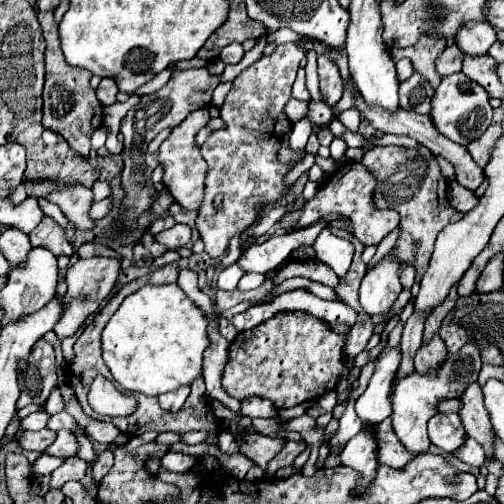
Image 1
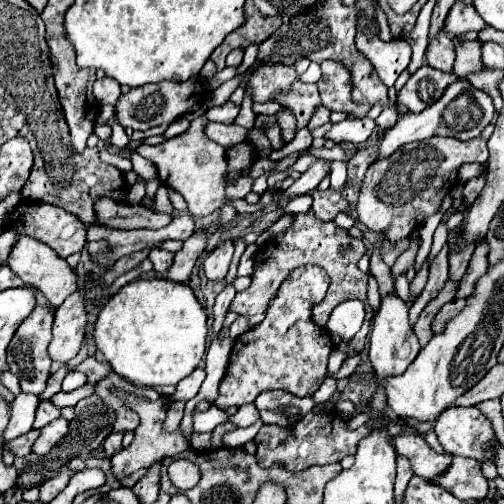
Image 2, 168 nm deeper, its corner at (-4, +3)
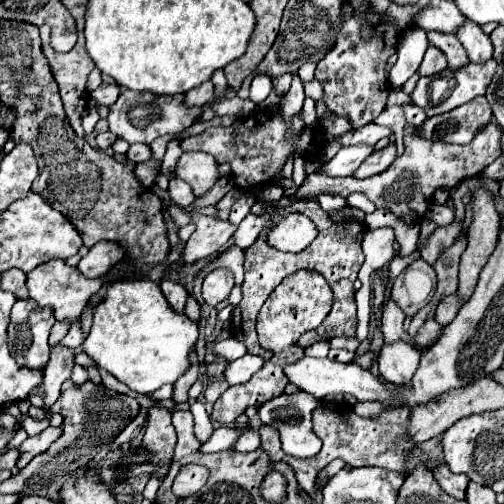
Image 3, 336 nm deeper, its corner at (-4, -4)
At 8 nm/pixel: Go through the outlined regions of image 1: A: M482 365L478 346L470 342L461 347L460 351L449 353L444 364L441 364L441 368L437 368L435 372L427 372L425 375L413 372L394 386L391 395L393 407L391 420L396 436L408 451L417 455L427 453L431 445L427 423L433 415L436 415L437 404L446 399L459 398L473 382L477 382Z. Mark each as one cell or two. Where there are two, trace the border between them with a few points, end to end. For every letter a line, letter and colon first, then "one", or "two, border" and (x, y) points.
A: one

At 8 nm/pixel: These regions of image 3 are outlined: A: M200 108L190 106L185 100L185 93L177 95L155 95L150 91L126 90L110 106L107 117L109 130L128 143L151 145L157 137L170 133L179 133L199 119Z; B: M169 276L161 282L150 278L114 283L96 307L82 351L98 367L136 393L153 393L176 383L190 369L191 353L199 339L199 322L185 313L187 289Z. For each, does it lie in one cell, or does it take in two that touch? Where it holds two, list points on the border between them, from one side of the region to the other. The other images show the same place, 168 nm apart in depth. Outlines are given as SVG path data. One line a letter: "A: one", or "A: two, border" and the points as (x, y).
A: one
B: two, border (159, 282), (160, 290), (167, 302), (175, 310), (184, 312)

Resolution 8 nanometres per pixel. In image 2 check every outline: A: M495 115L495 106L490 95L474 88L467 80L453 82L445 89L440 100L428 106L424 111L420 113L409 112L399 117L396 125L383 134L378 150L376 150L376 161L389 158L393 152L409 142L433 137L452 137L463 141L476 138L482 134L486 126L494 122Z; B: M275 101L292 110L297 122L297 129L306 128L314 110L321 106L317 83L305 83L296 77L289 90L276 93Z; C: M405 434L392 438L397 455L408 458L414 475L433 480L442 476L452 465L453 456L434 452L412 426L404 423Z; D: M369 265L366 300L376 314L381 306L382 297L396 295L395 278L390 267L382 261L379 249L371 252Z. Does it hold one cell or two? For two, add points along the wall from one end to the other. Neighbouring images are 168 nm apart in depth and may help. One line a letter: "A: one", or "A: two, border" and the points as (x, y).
A: one
B: one
C: one
D: two, border (370, 271), (369, 273), (376, 280), (377, 291), (382, 296)

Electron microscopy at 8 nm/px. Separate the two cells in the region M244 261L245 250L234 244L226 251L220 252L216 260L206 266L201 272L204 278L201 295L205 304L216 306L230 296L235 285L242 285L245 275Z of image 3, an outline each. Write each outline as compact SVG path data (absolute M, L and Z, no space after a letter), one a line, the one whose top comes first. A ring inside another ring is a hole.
M236 244L226 249L224 252L216 257L216 260L206 266L206 268L201 272L202 276L206 276L208 272L213 271L213 269L226 268L232 271L235 277L235 285L241 286L244 279L244 269L243 263L245 261L245 250L237 247Z
M226 268L213 269L203 276L202 297L205 304L216 306L221 301L226 300L235 287L235 277L232 271Z

